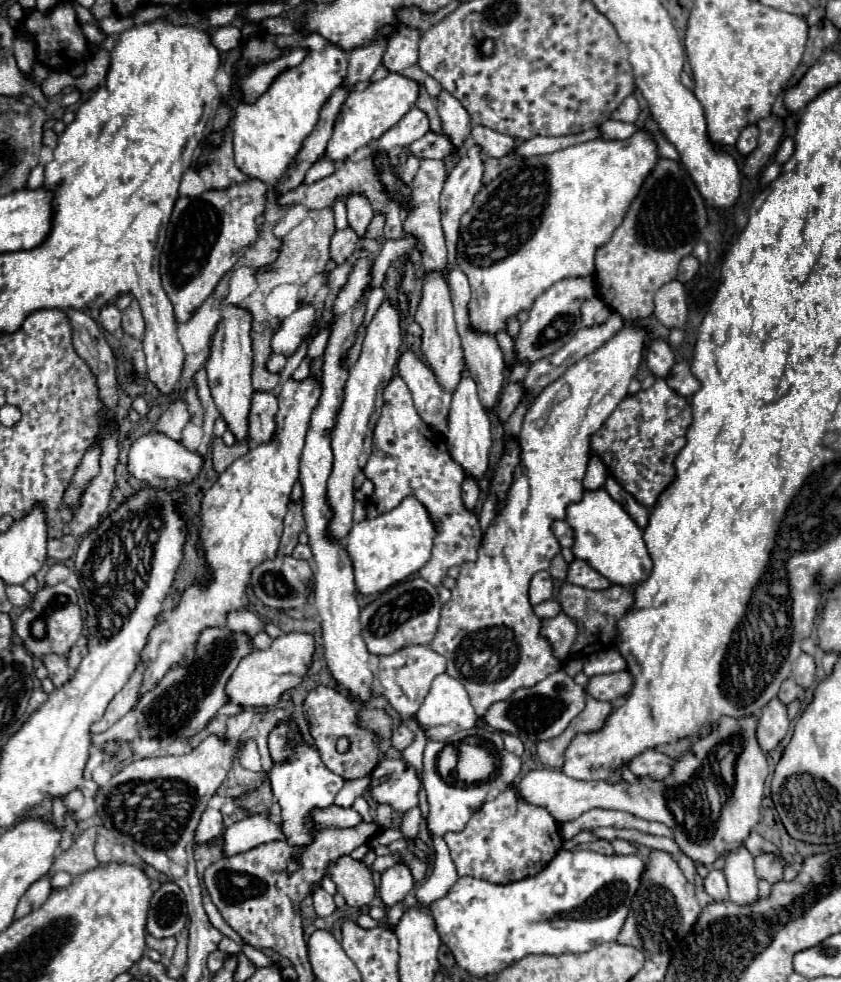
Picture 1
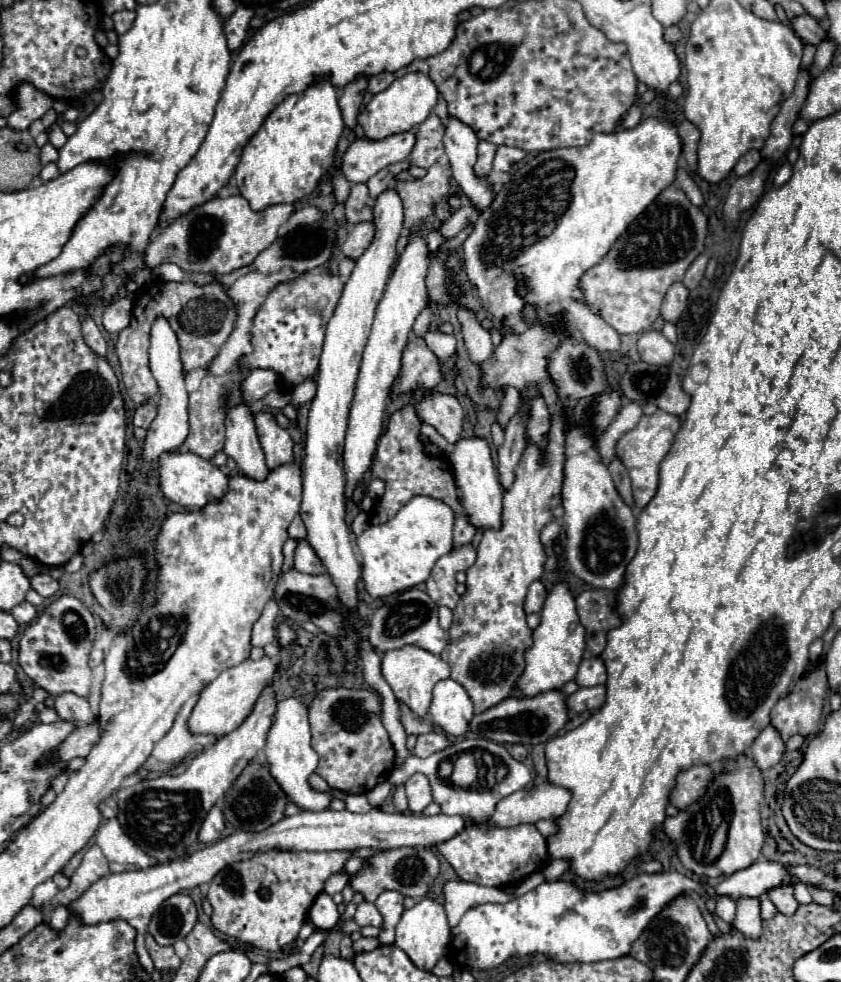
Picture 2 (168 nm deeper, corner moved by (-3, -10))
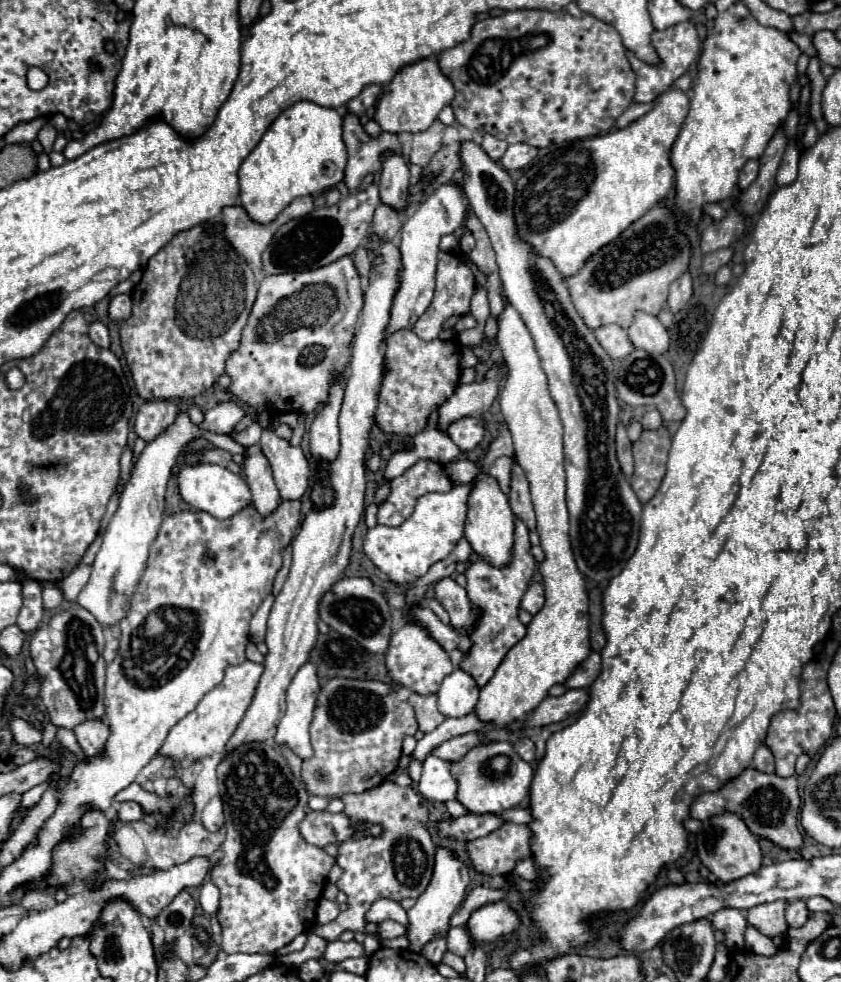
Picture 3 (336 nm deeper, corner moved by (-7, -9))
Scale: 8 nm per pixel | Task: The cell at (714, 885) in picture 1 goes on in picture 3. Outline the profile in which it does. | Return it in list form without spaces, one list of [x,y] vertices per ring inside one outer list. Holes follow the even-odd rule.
[[[724,907],[722,911],[714,913],[712,917],[712,925],[722,929],[726,939],[726,947],[730,951],[738,951],[744,949],[744,929],[746,929],[746,917],[742,911],[732,909],[732,907]]]

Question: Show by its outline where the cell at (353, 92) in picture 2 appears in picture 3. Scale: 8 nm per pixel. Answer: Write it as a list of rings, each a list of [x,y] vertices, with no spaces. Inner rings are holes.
[[[346,113],[346,147],[348,147],[348,165],[346,165],[346,185],[354,193],[360,181],[368,173],[378,173],[382,169],[382,153],[386,151],[402,151],[398,137],[382,139],[370,137],[364,127],[360,125],[358,115]]]

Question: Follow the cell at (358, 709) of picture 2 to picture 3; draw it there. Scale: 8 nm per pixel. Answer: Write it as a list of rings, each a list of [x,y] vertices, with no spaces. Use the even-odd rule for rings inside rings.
[[[330,679],[316,703],[310,737],[314,757],[302,765],[302,779],[312,795],[342,797],[378,787],[396,771],[406,735],[418,731],[412,707],[398,703],[392,687],[382,681]]]

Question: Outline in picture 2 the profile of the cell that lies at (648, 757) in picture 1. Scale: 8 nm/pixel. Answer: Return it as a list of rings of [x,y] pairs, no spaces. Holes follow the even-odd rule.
[[[694,766],[694,768],[682,770],[678,774],[676,786],[672,790],[670,802],[678,810],[686,810],[688,806],[692,806],[694,802],[698,802],[704,796],[704,792],[706,792],[706,788],[714,776],[716,774],[710,766]]]

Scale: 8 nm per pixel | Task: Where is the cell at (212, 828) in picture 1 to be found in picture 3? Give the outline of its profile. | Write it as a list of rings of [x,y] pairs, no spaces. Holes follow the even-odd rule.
[[[214,797],[202,811],[202,825],[208,831],[218,831],[224,827],[224,813],[222,813],[222,801],[220,797]]]

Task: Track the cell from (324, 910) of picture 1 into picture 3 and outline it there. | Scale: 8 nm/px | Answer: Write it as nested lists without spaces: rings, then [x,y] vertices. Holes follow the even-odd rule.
[[[322,897],[320,903],[318,903],[318,909],[316,909],[316,921],[318,923],[330,923],[330,921],[334,921],[338,917],[338,913],[340,913],[338,903]]]

